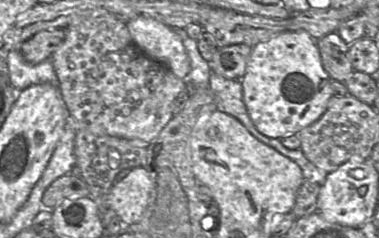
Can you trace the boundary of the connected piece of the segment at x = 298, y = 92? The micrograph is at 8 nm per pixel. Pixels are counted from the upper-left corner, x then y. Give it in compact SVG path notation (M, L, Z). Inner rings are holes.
M305 30L285 31L252 46L241 86L243 102L256 129L281 139L317 121L333 96L316 40Z

